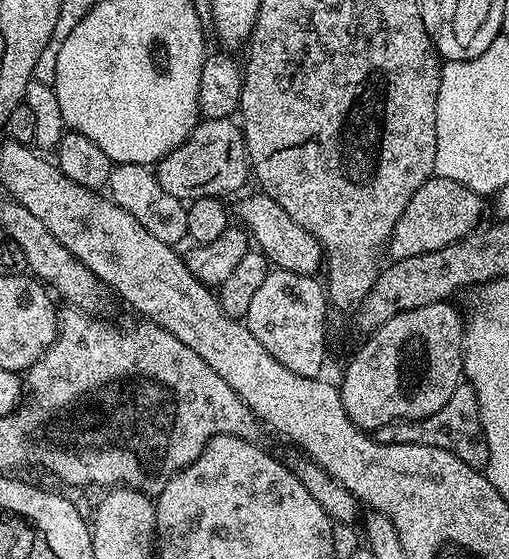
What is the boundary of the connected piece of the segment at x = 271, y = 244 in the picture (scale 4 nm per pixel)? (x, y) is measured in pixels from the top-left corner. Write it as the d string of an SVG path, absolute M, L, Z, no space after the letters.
M254 191L250 197L244 197L240 198L242 201L238 203L237 209L235 205L236 220L244 226L252 244L269 260L273 269L295 271L299 275L313 275L318 272L317 268L319 270L322 268L323 250L321 244L315 239L315 235L311 235L311 231L303 231L303 227L299 227L299 223L295 223L295 219L291 219L291 215L287 215L287 211L283 211L283 207L279 207L279 203L275 203L275 199L271 199L266 193Z

